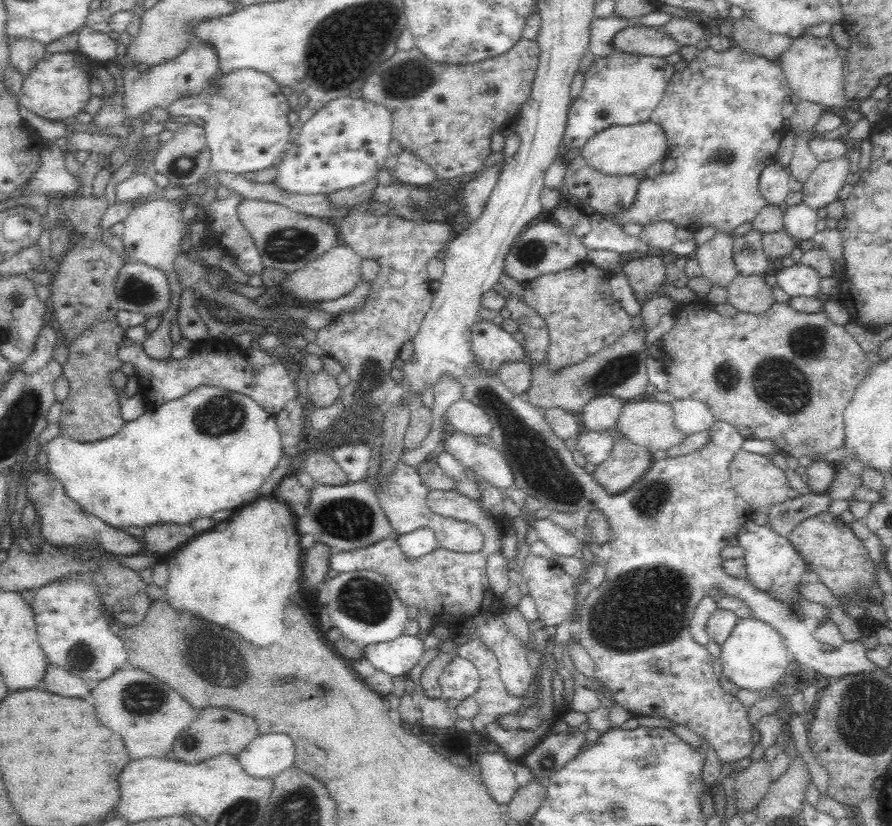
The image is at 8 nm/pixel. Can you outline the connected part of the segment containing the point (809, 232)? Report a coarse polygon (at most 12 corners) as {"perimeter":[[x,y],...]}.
{"perimeter":[[804,204],[782,212],[784,230],[798,242],[811,239],[821,213]]}

